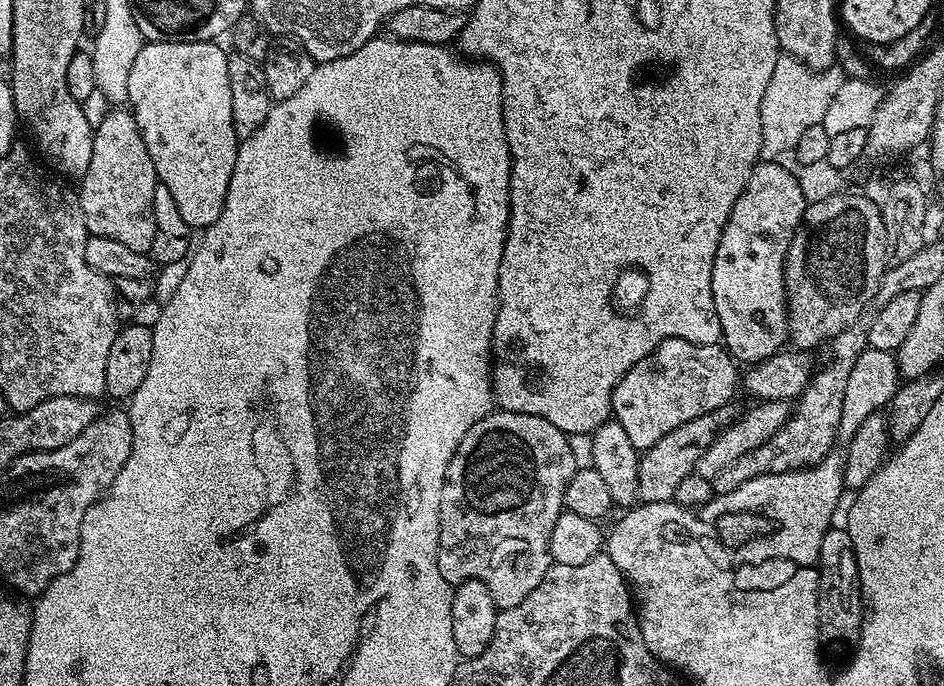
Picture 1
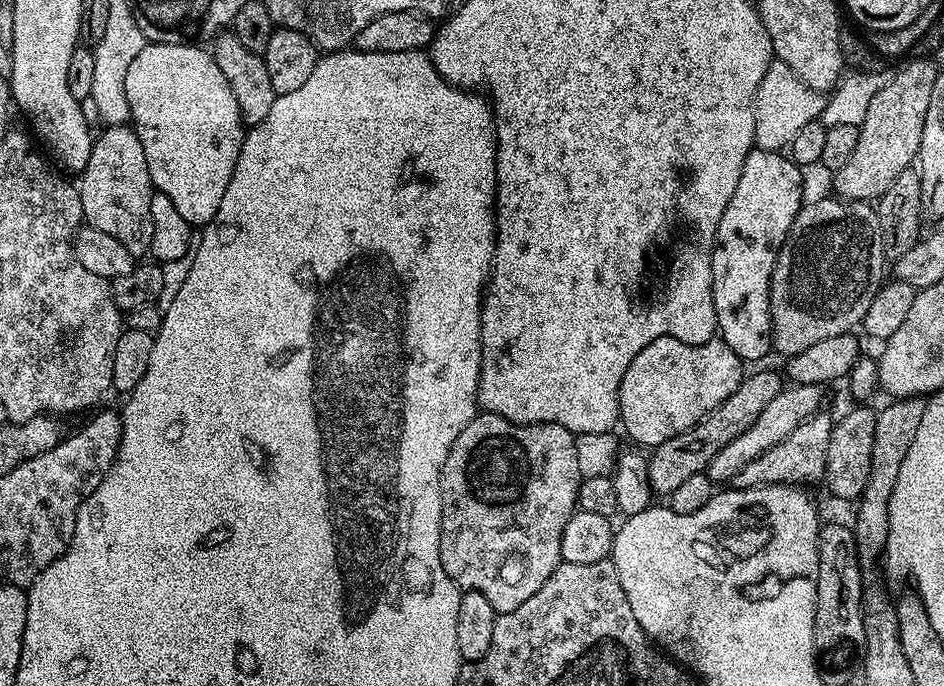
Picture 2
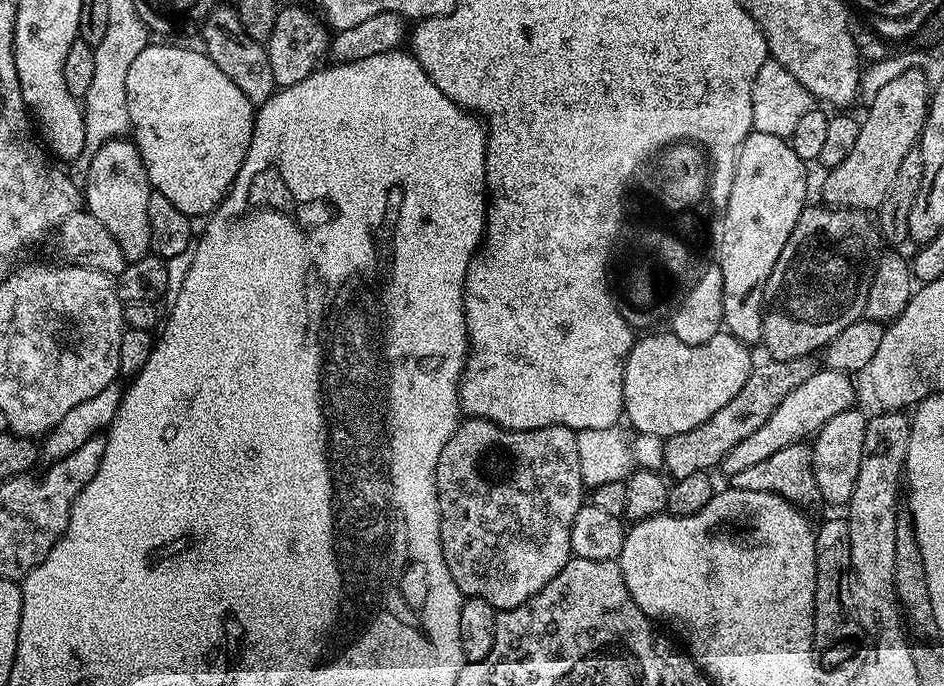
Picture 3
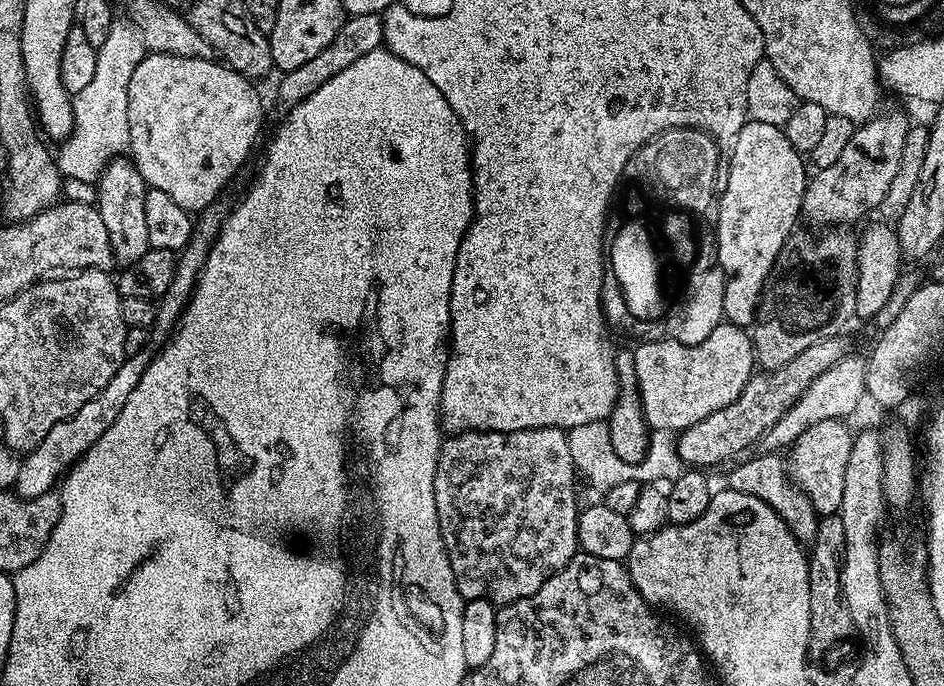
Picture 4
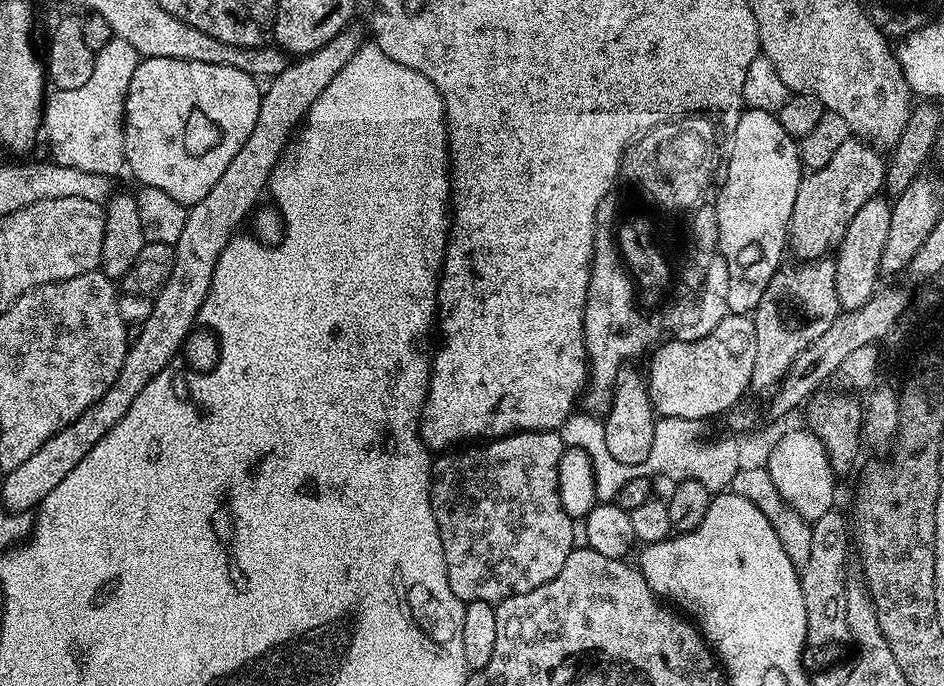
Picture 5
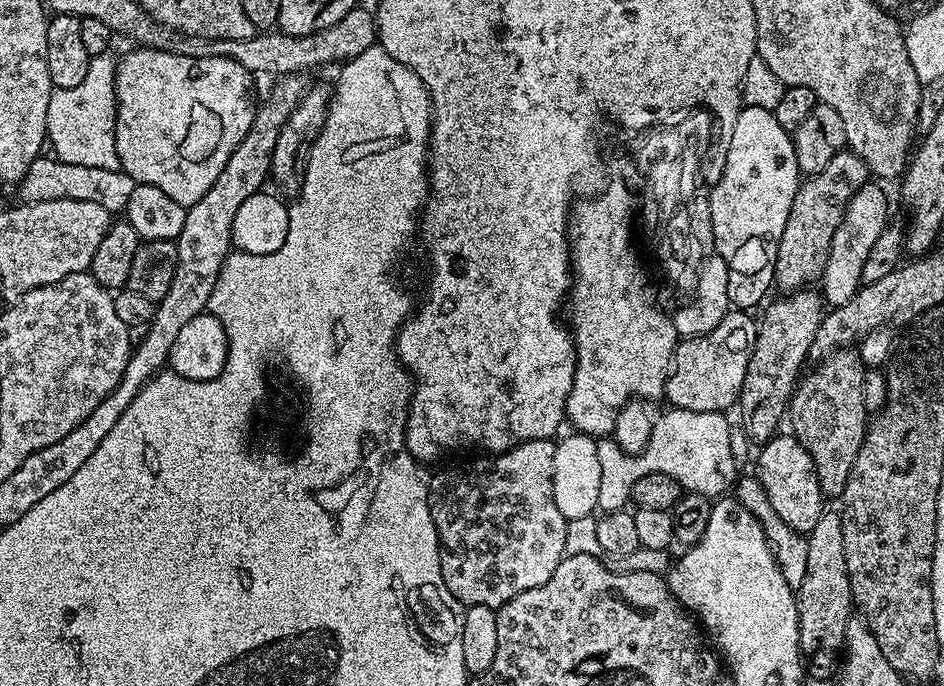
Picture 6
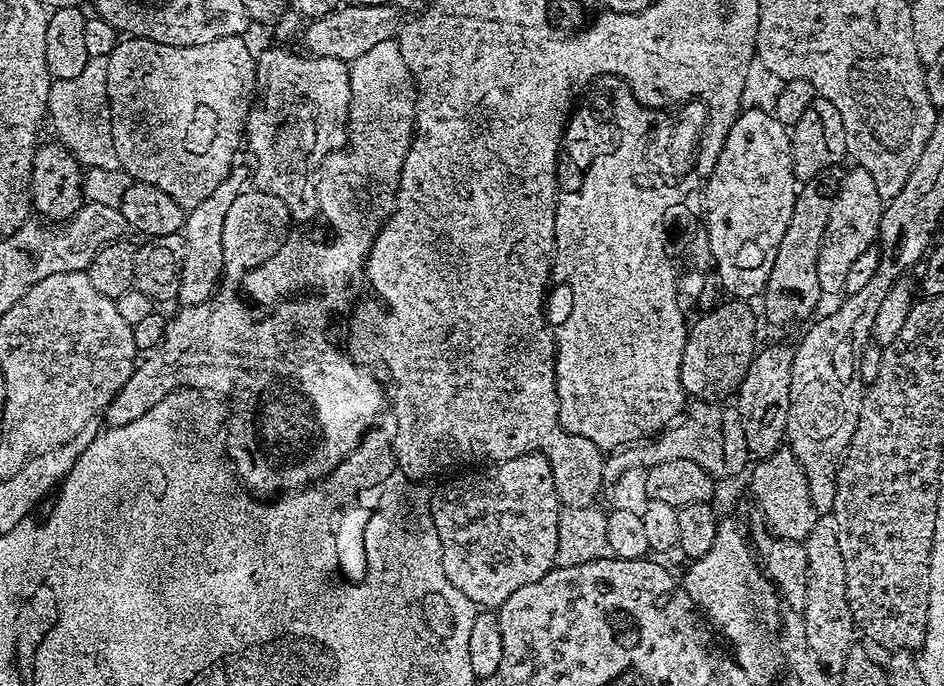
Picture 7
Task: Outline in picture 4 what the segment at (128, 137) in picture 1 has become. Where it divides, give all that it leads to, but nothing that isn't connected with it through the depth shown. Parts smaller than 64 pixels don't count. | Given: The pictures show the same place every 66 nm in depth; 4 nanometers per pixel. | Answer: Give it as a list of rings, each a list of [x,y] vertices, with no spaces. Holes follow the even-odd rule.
[[[117,158],[108,163],[95,185],[94,207],[102,214],[106,234],[110,234],[112,259],[121,269],[128,268],[150,249],[150,237],[146,227],[146,194],[149,187],[128,158]]]

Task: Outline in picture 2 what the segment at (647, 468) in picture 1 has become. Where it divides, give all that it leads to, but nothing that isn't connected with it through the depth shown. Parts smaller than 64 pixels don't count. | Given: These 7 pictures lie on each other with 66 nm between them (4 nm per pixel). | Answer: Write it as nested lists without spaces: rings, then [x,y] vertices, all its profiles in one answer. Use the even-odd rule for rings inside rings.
[[[756,372],[745,375],[744,381],[710,414],[706,414],[690,430],[682,430],[682,434],[674,434],[666,442],[662,442],[657,448],[651,449],[648,456],[648,473],[650,474],[650,486],[657,497],[668,496],[676,492],[687,480],[692,480],[696,475],[703,473],[708,463],[722,450],[722,446],[733,438],[738,438],[742,430],[746,430],[766,410],[766,402],[772,401],[782,391],[780,376],[776,372]]]

